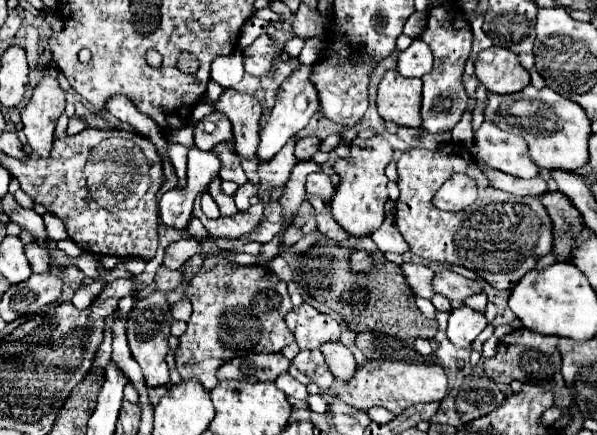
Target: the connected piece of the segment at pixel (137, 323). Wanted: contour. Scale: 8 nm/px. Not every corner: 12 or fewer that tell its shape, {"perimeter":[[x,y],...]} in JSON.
{"perimeter":[[157,268],[137,300],[127,340],[147,386],[169,384],[171,306],[183,270]]}

